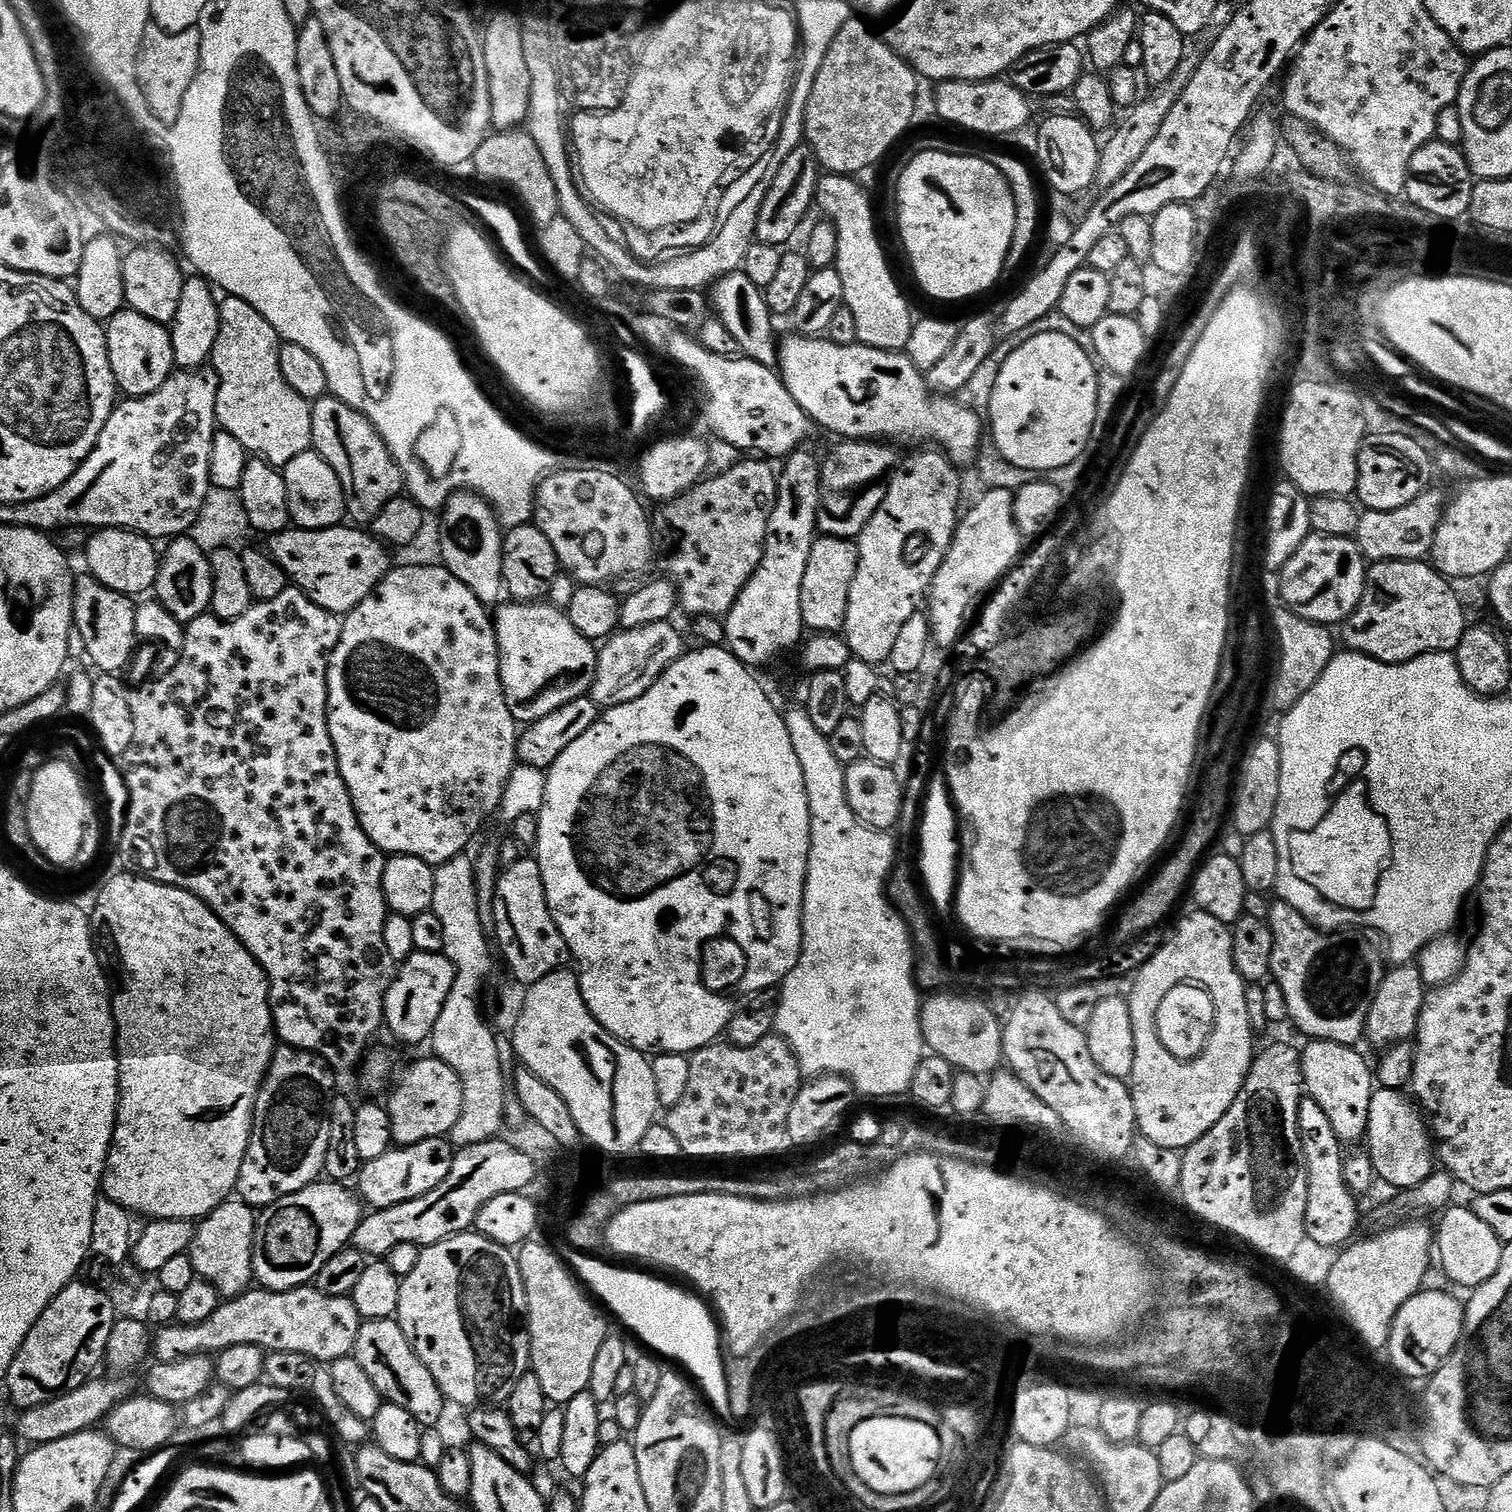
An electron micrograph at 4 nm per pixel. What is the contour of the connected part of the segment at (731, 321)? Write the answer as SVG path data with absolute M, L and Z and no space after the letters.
M742 270L727 272L711 285L710 304L715 315L726 326L726 330L734 334L734 342L738 342L740 352L747 359L770 369L777 367L778 336L776 340L776 332L772 329L774 317L766 306L762 289L754 286L754 282L750 282L750 278L746 278Z

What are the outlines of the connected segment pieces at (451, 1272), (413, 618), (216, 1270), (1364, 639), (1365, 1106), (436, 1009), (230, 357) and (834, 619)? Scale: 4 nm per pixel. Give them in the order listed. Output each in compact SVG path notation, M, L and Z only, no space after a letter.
M469 1230L461 1232L459 1236L451 1236L449 1240L427 1245L420 1253L418 1266L414 1266L414 1270L410 1270L410 1274L401 1279L395 1319L400 1321L406 1338L412 1343L412 1348L418 1354L418 1358L422 1358L426 1370L430 1370L430 1374L434 1374L434 1382L438 1382L445 1401L452 1403L453 1400L454 1403L461 1404L464 1408L469 1407L468 1409L483 1405L485 1402L507 1402L511 1392L518 1384L518 1380L530 1370L532 1355L530 1354L530 1338L528 1337L528 1303L516 1257L517 1253L513 1249L504 1248L501 1244L487 1240L479 1232Z
M404 564L393 567L382 578L382 582L353 612L343 617L338 646L328 657L328 725L330 738L338 758L342 778L348 787L354 810L366 834L380 847L381 852L393 856L417 856L427 864L439 866L455 856L480 832L488 815L501 807L511 772L518 765L516 742L518 725L506 706L506 694L500 677L500 651L496 641L496 626L489 609L478 598L466 582L458 582L450 570L436 564Z
M229 1198L199 1221L190 1249L192 1265L199 1279L216 1287L221 1297L231 1298L249 1291L254 1284L257 1209L239 1198Z
M1424 560L1416 561L1378 561L1373 563L1368 569L1368 581L1364 587L1362 594L1362 602L1358 602L1358 606L1354 610L1354 614L1349 620L1344 621L1342 631L1344 631L1344 640L1349 649L1353 652L1360 652L1364 656L1369 656L1375 660L1381 660L1383 664L1405 664L1419 656L1425 656L1431 652L1451 652L1455 653L1459 642L1462 641L1462 636L1466 629L1466 622L1464 622L1464 604L1460 601L1460 596L1451 588L1449 577L1445 576L1443 572L1436 571L1431 563Z
M1313 1039L1308 1044L1300 1059L1307 1095L1328 1115L1341 1143L1361 1141L1367 1135L1370 1098L1376 1086L1371 1065L1351 1045Z
M415 951L409 960L399 965L396 977L384 999L384 1024L404 1044L420 1044L431 1041L434 1022L450 998L450 990L456 981L456 967L441 952Z
M225 295L219 301L220 329L210 361L220 376L216 422L234 434L253 457L269 464L289 464L298 454L312 448L312 404L302 394L290 390L280 369L280 335L246 302Z
M821 535L810 550L810 562L806 565L806 575L802 577L802 618L813 633L843 633L846 622L846 606L850 602L850 585L858 570L859 547L851 540Z

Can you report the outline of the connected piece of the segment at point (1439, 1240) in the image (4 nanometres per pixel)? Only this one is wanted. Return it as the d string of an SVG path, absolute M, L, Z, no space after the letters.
M1452 1206L1439 1217L1440 1225L1437 1223L1434 1228L1434 1248L1438 1253L1438 1264L1444 1267L1444 1272L1456 1284L1461 1284L1467 1290L1474 1290L1482 1286L1482 1282L1490 1282L1502 1266L1502 1254L1505 1243L1474 1214L1471 1207L1456 1208Z

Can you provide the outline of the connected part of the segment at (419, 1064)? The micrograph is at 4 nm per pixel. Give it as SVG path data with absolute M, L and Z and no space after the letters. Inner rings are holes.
M428 1054L425 1060L416 1060L400 1076L392 1097L386 1101L390 1118L390 1134L393 1145L405 1148L414 1146L418 1142L426 1142L430 1138L447 1137L454 1130L454 1122L462 1114L462 1082L446 1062L442 1062L435 1055Z

